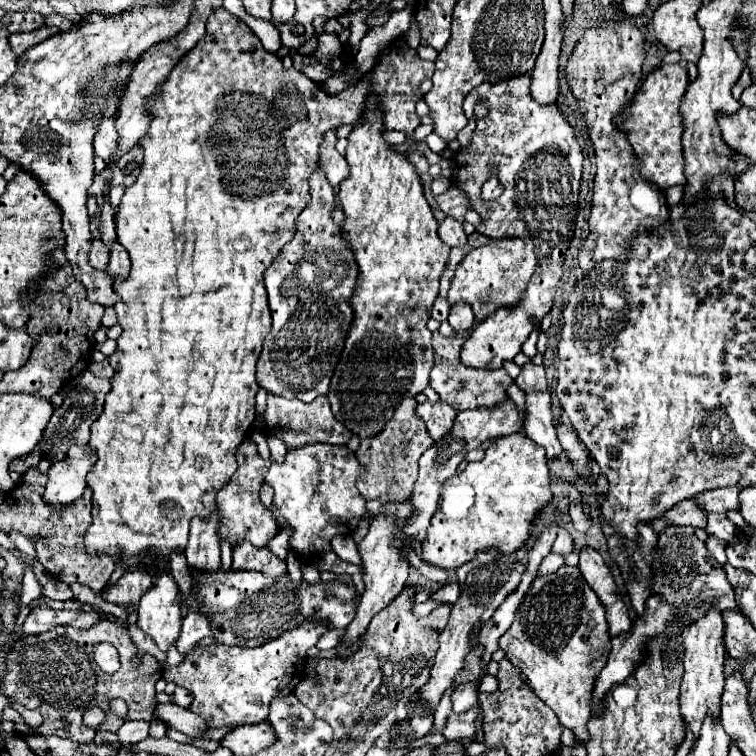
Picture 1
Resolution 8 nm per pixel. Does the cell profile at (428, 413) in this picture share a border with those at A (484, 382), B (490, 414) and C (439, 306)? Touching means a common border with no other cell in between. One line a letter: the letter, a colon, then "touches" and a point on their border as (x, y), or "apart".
A: touches (449, 404)
B: touches (449, 430)
C: apart

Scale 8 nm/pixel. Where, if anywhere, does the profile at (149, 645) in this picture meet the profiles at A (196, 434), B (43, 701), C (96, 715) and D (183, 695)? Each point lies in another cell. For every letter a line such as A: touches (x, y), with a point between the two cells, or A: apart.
A: touches (148, 634)
B: touches (132, 639)
C: apart
D: apart

